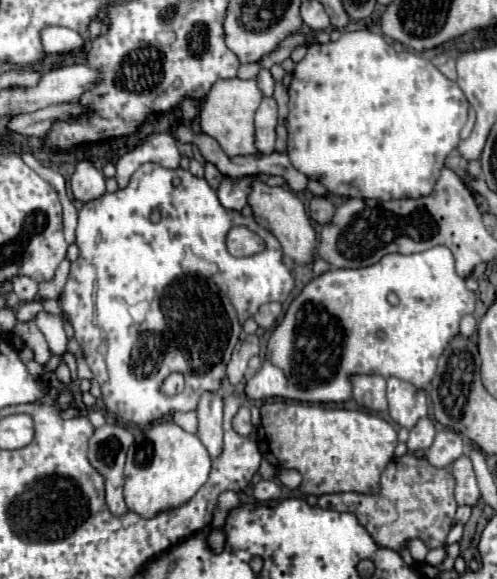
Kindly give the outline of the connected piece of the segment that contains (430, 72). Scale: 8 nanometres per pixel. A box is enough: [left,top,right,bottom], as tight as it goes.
[288,30,468,200]

